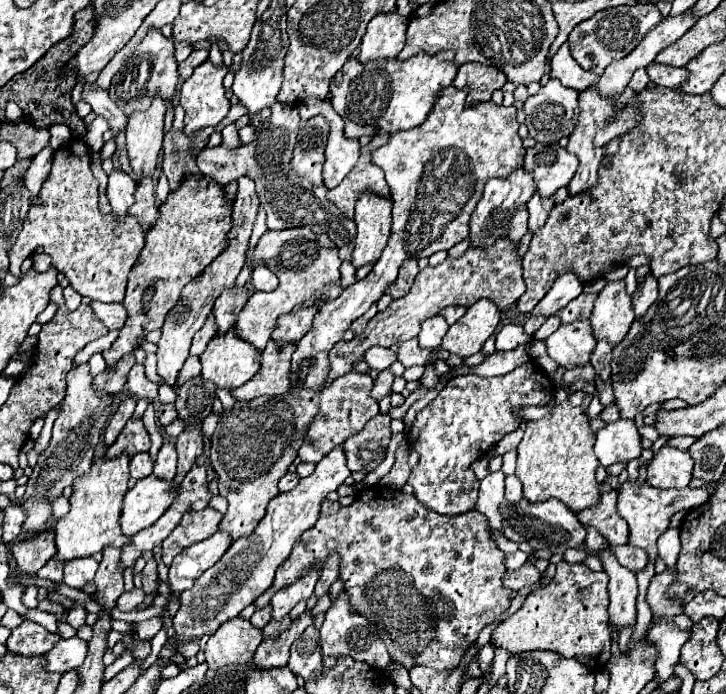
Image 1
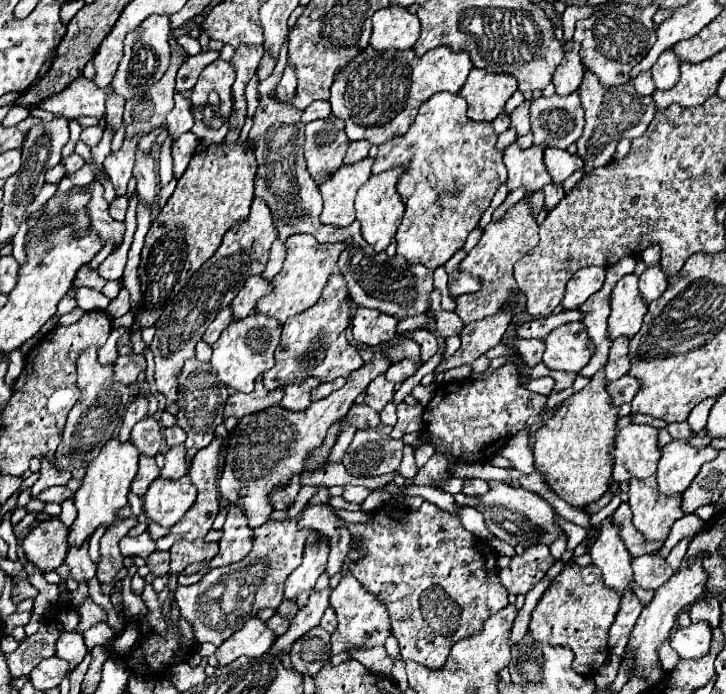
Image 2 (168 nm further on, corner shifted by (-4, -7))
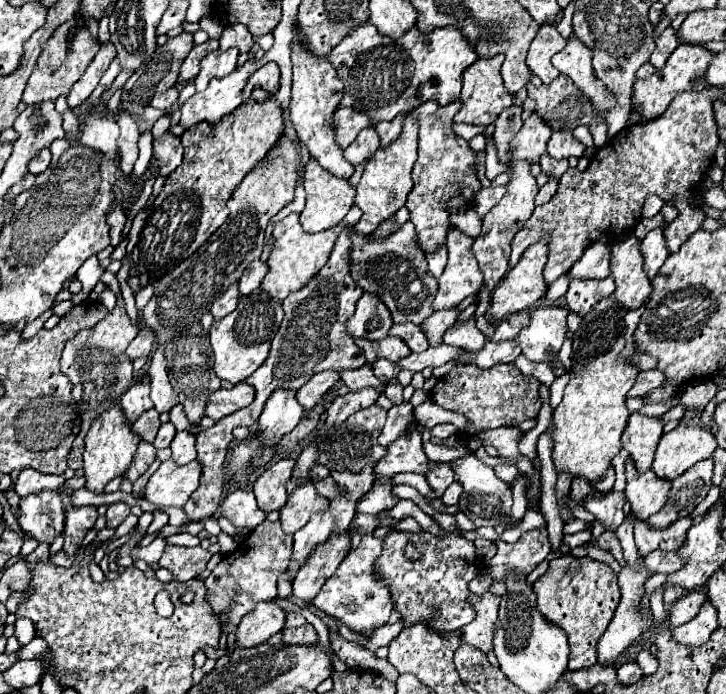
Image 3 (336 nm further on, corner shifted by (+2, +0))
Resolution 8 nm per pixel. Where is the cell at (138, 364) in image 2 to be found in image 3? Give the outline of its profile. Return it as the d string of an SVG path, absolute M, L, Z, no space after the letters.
M143 326L143 328L139 330L139 334L137 334L137 336L131 340L131 344L127 346L125 354L127 354L131 360L147 358L147 356L151 354L151 350L153 350L153 340L155 340L153 330L147 328L147 326Z

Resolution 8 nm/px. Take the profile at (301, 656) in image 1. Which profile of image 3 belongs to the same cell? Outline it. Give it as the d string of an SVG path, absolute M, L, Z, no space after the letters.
M303 624L297 628L285 628L283 630L283 642L285 644L307 644L315 646L319 642L317 630L311 624Z

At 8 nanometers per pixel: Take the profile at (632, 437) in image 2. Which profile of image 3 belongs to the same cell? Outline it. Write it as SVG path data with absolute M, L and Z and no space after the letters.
M633 412L629 416L625 432L621 436L621 444L633 458L637 472L647 472L651 468L661 432L663 424L659 418L649 418L639 412Z

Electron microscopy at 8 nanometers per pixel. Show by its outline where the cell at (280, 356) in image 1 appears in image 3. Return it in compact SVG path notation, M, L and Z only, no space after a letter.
M241 382L229 390L219 388L217 392L213 392L213 396L209 396L205 414L213 420L219 420L223 416L229 416L245 406L249 406L255 398L255 388L247 382Z

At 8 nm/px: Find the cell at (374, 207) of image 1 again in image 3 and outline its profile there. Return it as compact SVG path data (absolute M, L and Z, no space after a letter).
M407 118L399 140L393 142L389 148L379 148L379 152L375 152L369 164L365 166L365 172L361 176L361 182L357 184L357 194L355 194L355 204L363 212L361 220L353 226L359 234L367 236L375 232L387 218L391 218L405 204L409 188L413 186L411 168L417 158L417 130L419 130L417 120Z

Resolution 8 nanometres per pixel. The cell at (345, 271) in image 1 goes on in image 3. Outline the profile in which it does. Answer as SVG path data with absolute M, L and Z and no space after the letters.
M387 336L383 340L379 340L379 342L371 342L371 340L359 338L359 340L355 340L355 344L365 352L367 362L373 362L375 358L387 358L391 362L397 362L399 358L411 354L409 346L397 336Z

